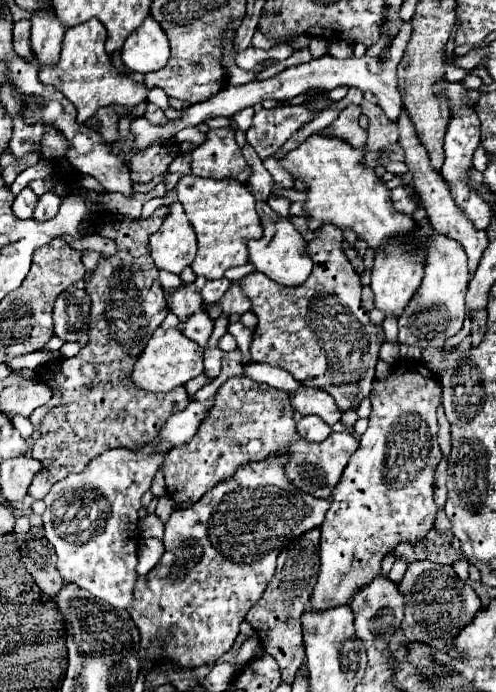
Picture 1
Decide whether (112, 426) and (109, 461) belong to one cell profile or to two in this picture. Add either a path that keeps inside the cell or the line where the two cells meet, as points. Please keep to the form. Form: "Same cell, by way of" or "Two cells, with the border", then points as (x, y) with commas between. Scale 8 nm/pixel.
Two cells, with the border (84, 473), (85, 469), (87, 468), (87, 465), (96, 456), (101, 456), (104, 452), (110, 451), (111, 449), (123, 448), (127, 451), (138, 451)

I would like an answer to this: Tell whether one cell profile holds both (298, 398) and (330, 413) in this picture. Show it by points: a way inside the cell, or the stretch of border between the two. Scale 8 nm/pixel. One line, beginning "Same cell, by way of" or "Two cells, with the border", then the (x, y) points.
Same cell, by way of (316, 403)

